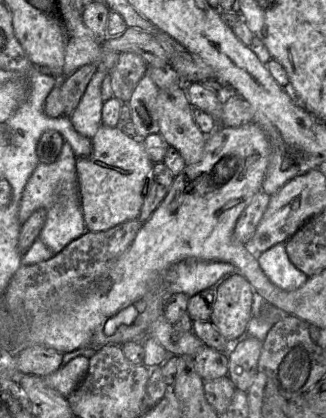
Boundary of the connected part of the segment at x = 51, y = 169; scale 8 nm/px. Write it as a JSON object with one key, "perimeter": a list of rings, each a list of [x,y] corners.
{"perimeter":[[[64,142],[57,159],[50,163],[38,163],[28,179],[20,200],[18,219],[23,225],[37,210],[46,212],[45,223],[38,238],[50,249],[53,255],[62,251],[71,241],[87,232],[79,200],[76,156],[69,143]]]}

